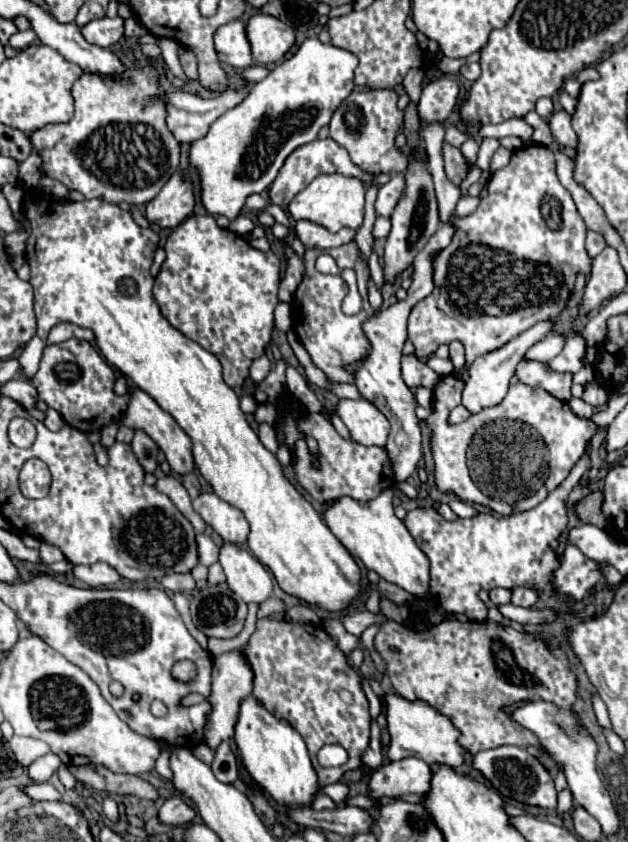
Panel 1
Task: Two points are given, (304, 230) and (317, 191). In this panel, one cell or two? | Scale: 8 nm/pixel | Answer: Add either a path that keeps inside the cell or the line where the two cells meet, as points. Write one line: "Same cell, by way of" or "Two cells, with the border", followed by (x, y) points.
Two cells, with the border (292, 223), (301, 220), (311, 221), (331, 232), (338, 232), (344, 227), (356, 230)

